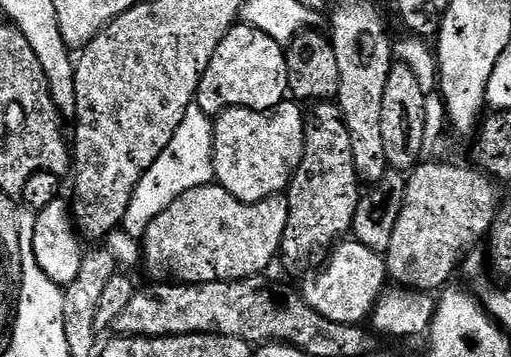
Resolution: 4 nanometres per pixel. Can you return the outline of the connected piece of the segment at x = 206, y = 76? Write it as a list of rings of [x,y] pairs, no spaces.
[[[237,23],[218,43],[214,59],[206,67],[196,92],[195,105],[209,115],[219,115],[225,109],[257,109],[266,111],[278,107],[288,93],[285,46],[252,25]]]

